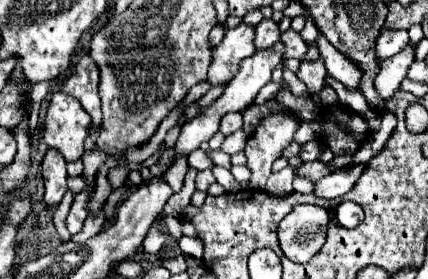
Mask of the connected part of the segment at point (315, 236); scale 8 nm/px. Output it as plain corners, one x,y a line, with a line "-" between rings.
298,204
278,226
278,242
292,262
308,262
326,242
328,212
320,206

